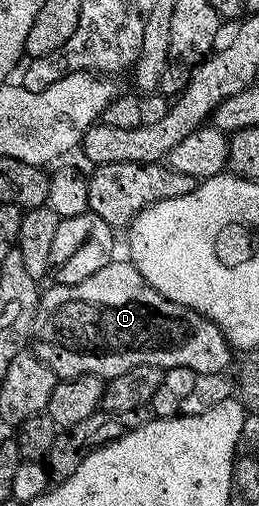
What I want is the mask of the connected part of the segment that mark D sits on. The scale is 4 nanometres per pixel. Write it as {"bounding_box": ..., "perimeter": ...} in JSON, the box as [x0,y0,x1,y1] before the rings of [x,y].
{"bounding_box":[32,260,232,380],"perimeter":[[[112,260],[100,272],[80,280],[80,284],[50,287],[41,291],[38,311],[34,313],[32,350],[59,379],[79,378],[85,374],[109,380],[141,366],[187,366],[197,374],[220,374],[227,369],[232,347],[222,329],[212,320],[200,316],[194,310],[184,308],[158,292],[140,276],[129,260]]]}

